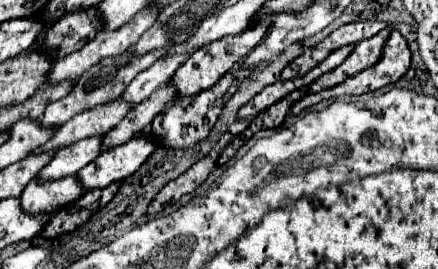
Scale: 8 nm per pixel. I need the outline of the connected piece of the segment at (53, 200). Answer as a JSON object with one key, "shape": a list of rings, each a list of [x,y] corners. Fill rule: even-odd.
{"shape":[[[62,177],[54,181],[40,181],[32,179],[26,189],[22,191],[22,209],[36,215],[36,213],[56,213],[66,203],[72,203],[84,193],[82,185],[76,177]]]}

